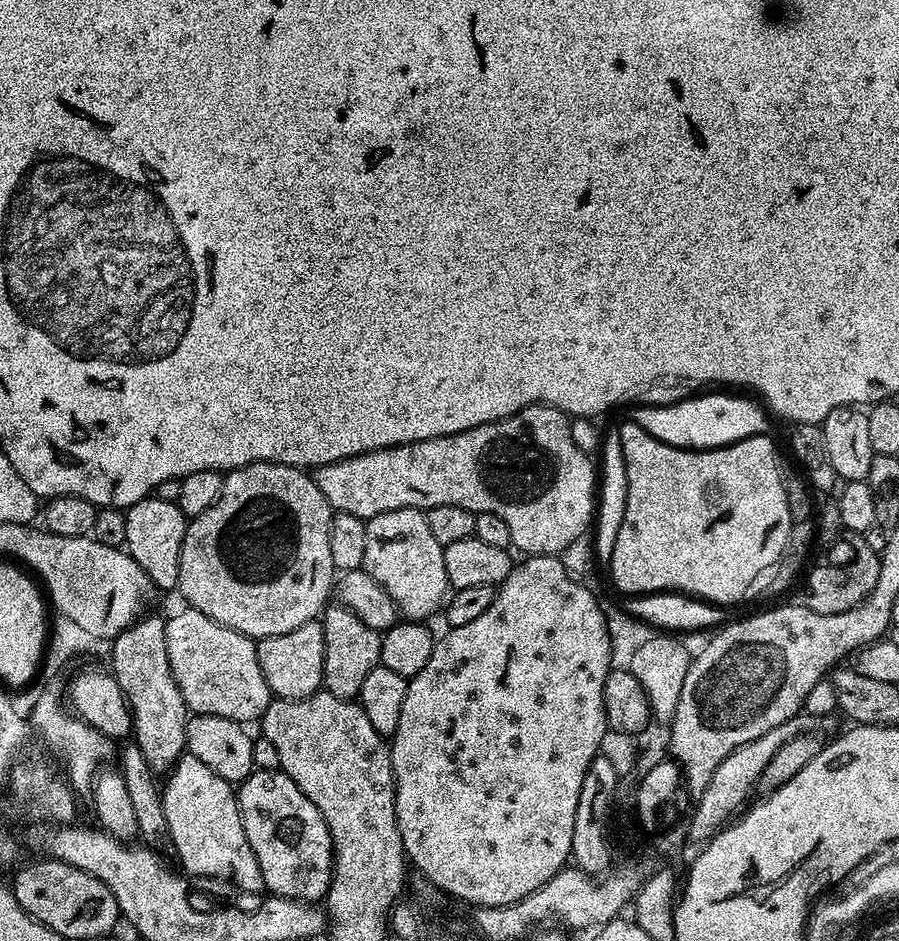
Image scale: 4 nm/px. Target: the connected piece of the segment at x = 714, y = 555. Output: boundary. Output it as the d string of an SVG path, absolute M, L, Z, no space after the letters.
M625 419L624 425L618 428L621 438L622 458L625 459L626 478L628 479L628 493L626 494L626 512L622 519L621 529L618 531L610 569L612 580L627 594L649 593L683 593L714 605L729 606L735 600L740 600L748 592L748 587L765 573L776 567L780 556L784 553L787 536L792 526L792 515L786 498L786 490L782 482L782 465L776 457L776 444L771 435L757 435L739 441L737 444L726 445L723 448L705 448L693 450L691 448L676 448L674 445L663 444L658 438L652 437L631 419Z

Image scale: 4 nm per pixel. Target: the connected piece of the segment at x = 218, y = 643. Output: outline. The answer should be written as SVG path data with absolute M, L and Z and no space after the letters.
M185 607L183 611L177 616L167 617L164 633L170 654L170 670L174 674L174 682L178 682L178 690L186 702L189 713L198 716L221 716L241 722L259 721L274 697L266 686L262 666L258 666L256 641L251 636L244 636L241 632L235 632L206 618L206 614L198 610Z

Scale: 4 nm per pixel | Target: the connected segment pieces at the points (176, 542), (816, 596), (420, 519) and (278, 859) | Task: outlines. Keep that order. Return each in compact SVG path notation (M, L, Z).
M154 494L144 500L134 502L124 512L126 518L126 542L124 548L128 555L146 570L153 589L175 589L178 585L178 570L180 569L180 555L182 542L186 538L189 517L182 514L182 510L174 502L162 502Z
M841 538L831 545L828 564L816 564L804 588L803 603L818 614L842 614L857 608L874 590L880 570L880 553L871 552L868 545L856 538Z
M419 508L390 510L386 514L371 516L366 521L363 569L370 574L370 578L374 578L374 582L383 586L386 594L390 594L390 598L396 602L399 615L408 622L424 622L439 608L441 611L442 601L450 592L444 545L434 539L430 526L426 526L424 512Z
M253 770L245 780L239 781L238 803L242 826L246 830L250 850L254 850L254 858L258 858L265 889L271 895L281 896L287 900L323 901L328 895L328 887L332 881L332 839L318 806L314 806L314 802L310 802L310 798L306 798L306 794L298 790L295 782L279 770Z

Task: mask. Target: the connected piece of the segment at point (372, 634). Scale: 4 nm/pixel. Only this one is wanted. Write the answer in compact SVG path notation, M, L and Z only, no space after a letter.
M343 606L325 607L322 613L324 626L324 682L323 691L334 694L343 700L356 700L362 690L362 682L380 664L380 651L382 642L381 633L370 630L358 614Z

